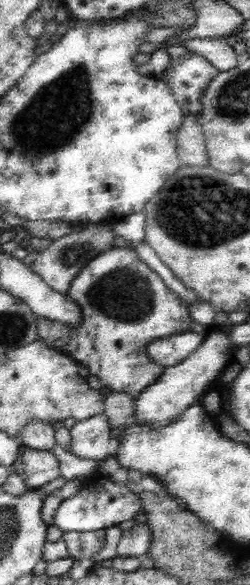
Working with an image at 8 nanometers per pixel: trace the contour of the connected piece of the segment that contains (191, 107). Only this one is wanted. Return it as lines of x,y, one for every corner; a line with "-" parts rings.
189,51
189,55
170,58
160,77
185,116
193,116
194,120
201,122
204,116
204,92
220,71
201,54

